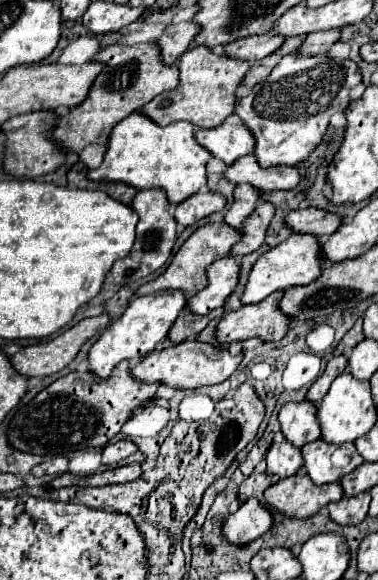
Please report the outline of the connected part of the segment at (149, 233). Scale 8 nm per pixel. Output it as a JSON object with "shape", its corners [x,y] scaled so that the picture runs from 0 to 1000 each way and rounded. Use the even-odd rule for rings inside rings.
{"shape":[[[429,326],[365,329],[354,347],[349,347],[349,360],[365,367],[354,426],[344,429],[339,443],[312,447],[296,457],[296,464],[286,467],[286,478],[307,491],[344,491],[344,488],[381,481],[386,474],[402,474],[407,467],[418,467],[444,450],[455,426],[460,426],[460,416],[466,416],[466,378],[455,371],[455,357],[450,357],[439,333]]]}

